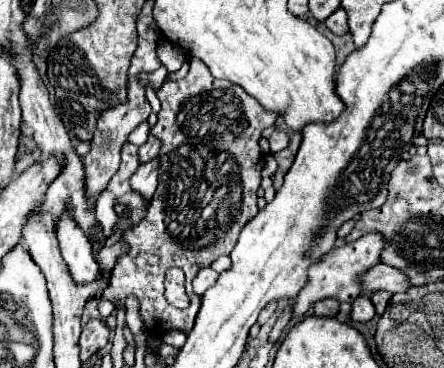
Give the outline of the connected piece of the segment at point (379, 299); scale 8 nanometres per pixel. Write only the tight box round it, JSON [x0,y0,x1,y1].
[370,290,392,314]

